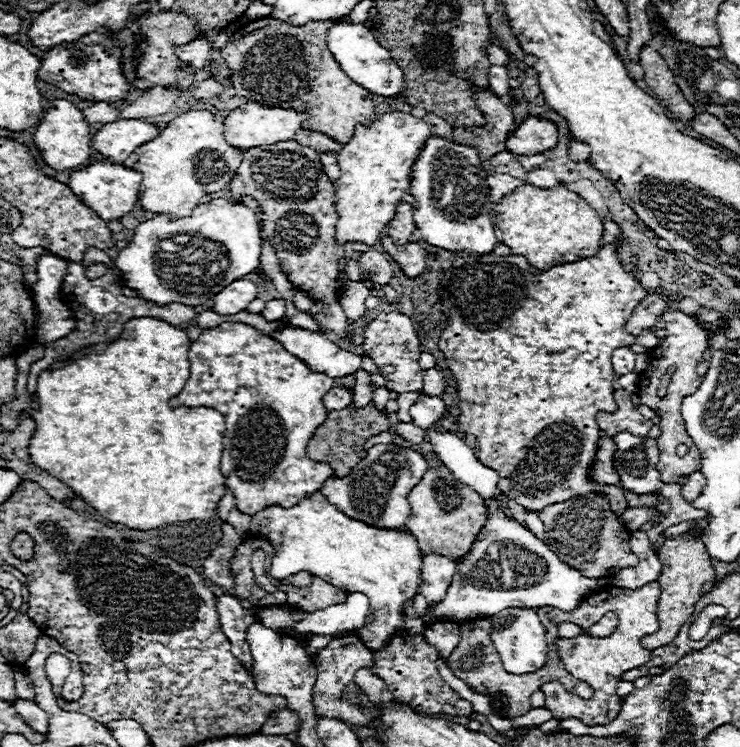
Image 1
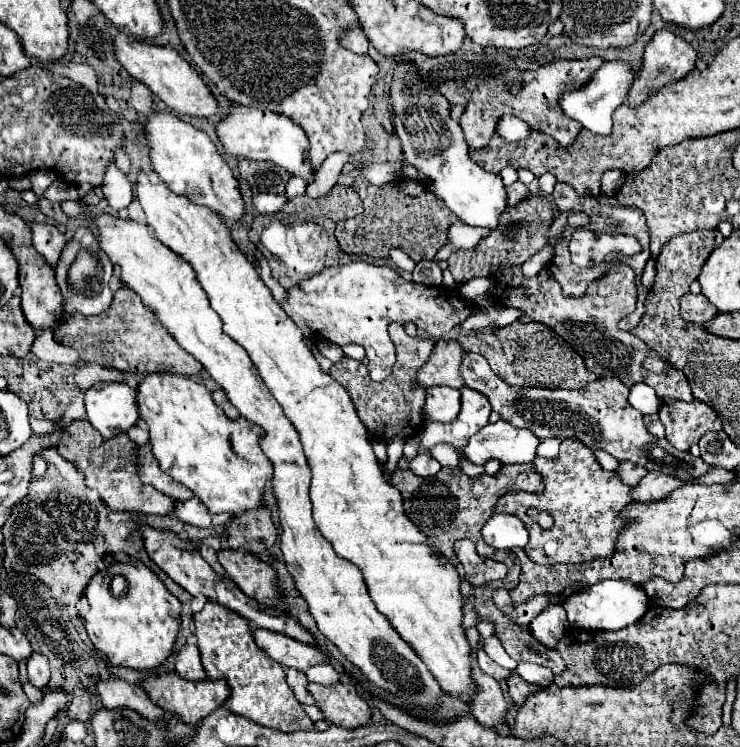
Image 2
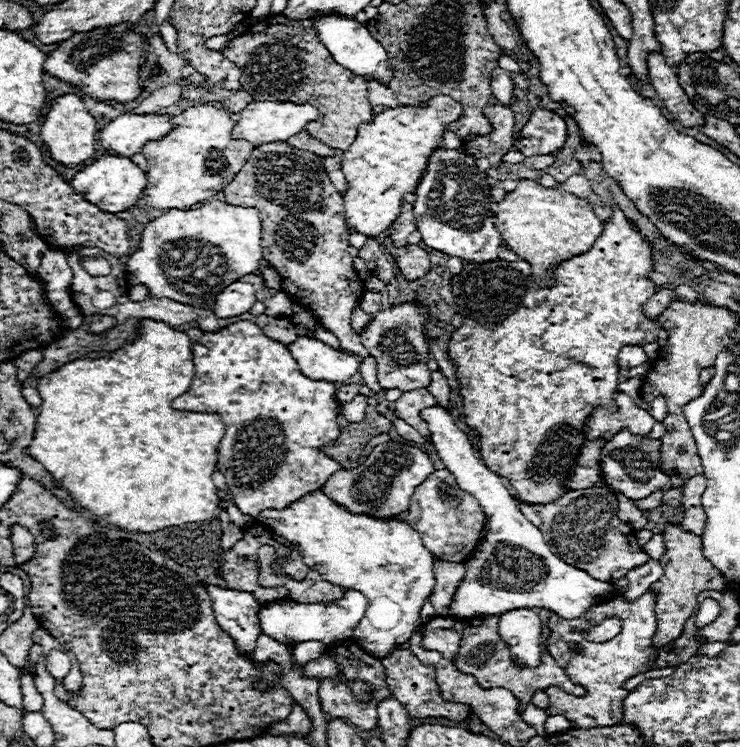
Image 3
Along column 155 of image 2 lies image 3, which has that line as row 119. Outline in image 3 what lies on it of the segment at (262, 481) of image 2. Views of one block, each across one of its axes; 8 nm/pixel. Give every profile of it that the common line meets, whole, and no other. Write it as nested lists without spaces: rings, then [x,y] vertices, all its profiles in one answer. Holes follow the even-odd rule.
[[[436,96],[426,106],[404,106],[404,108],[388,108],[378,114],[370,124],[360,124],[356,140],[352,146],[342,154],[342,172],[346,174],[348,192],[342,194],[344,200],[344,218],[346,228],[366,234],[368,238],[378,238],[400,214],[402,194],[414,192],[418,180],[426,168],[426,160],[436,146],[440,146],[442,130],[460,118],[462,106],[448,96]]]

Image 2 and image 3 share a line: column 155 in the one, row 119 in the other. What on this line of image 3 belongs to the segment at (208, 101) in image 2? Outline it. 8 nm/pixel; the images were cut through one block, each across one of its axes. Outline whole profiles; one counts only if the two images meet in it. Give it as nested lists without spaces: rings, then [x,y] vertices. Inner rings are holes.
[[[66,94],[52,100],[46,120],[40,128],[40,140],[48,146],[52,160],[60,162],[62,166],[76,166],[84,164],[96,152],[96,120],[86,112],[84,102],[76,94]]]

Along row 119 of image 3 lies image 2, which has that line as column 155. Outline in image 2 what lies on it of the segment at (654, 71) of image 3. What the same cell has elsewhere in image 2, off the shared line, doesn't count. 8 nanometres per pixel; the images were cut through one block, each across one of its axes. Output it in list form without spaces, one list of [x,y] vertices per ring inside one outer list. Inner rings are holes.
[[[166,672],[166,674],[154,674],[154,676],[148,676],[140,682],[140,686],[144,688],[144,692],[148,692],[150,700],[168,710],[168,712],[174,712],[180,716],[180,720],[184,720],[186,724],[196,724],[198,720],[202,720],[204,716],[208,716],[212,710],[220,708],[224,704],[224,700],[228,698],[230,690],[228,690],[228,684],[224,680],[202,680],[202,682],[192,682],[192,680],[184,680],[182,676],[178,676],[176,672]]]

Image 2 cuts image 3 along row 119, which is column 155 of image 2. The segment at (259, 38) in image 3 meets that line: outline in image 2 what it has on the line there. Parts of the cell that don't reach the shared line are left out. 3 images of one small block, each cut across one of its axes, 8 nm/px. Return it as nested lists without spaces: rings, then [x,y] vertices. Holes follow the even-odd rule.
[[[120,284],[120,288],[114,292],[114,302],[108,312],[84,318],[82,314],[70,314],[70,310],[64,310],[64,320],[56,324],[54,340],[74,348],[86,364],[96,362],[104,368],[116,368],[122,372],[136,372],[144,376],[154,372],[194,376],[198,370],[202,370],[202,364],[180,348],[174,336],[150,310],[146,310],[140,296],[136,296],[136,292],[124,284]]]

